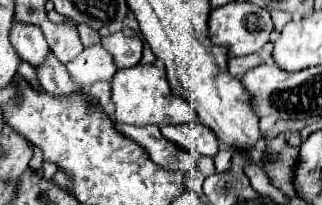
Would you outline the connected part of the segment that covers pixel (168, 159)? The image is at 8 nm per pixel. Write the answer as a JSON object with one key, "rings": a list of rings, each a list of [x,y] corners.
{"rings":[[[111,118],[113,128],[123,134],[129,140],[135,140],[137,144],[141,144],[141,148],[145,148],[145,152],[149,154],[149,158],[159,164],[165,170],[179,170],[179,172],[187,172],[193,170],[197,166],[197,156],[177,148],[175,144],[169,144],[157,126],[131,126],[131,124],[121,124],[115,118]]]}

